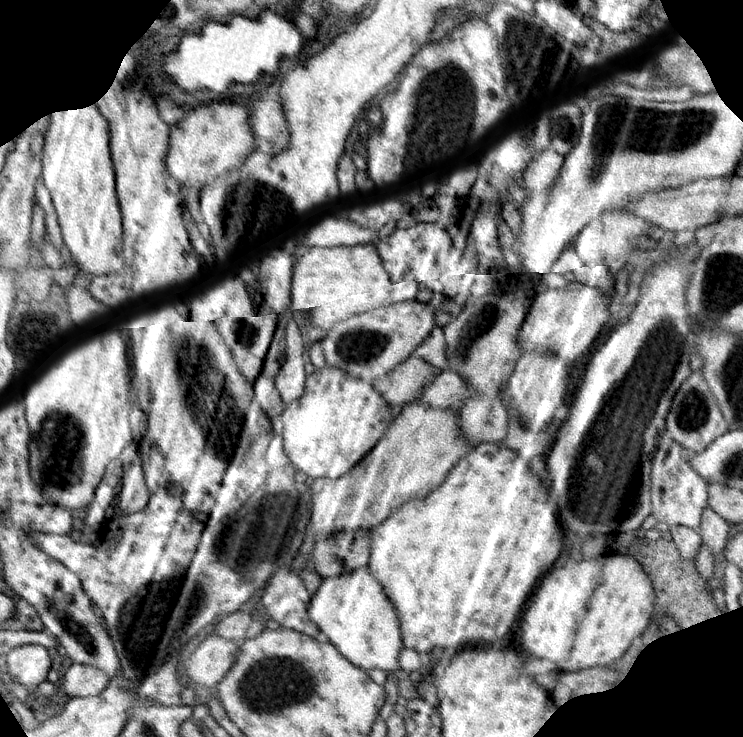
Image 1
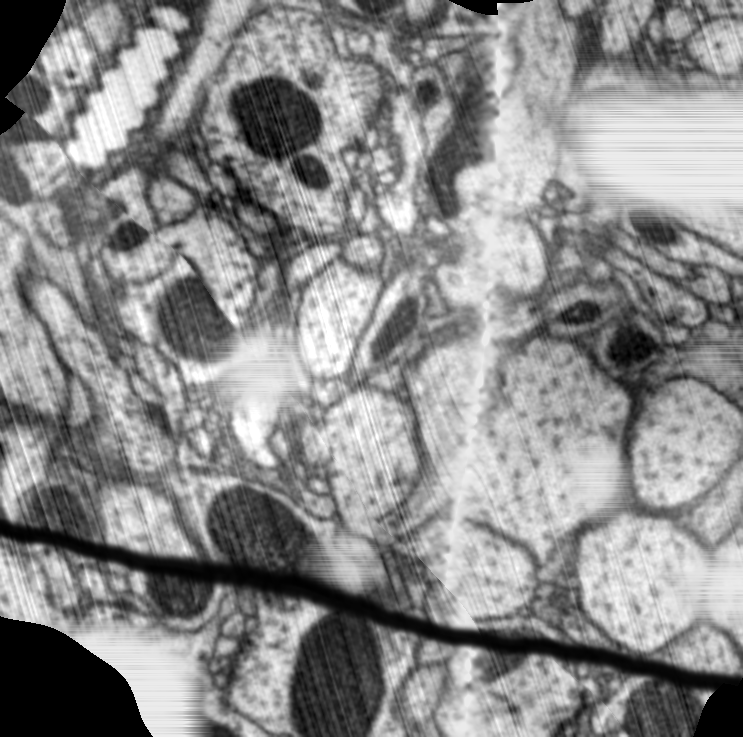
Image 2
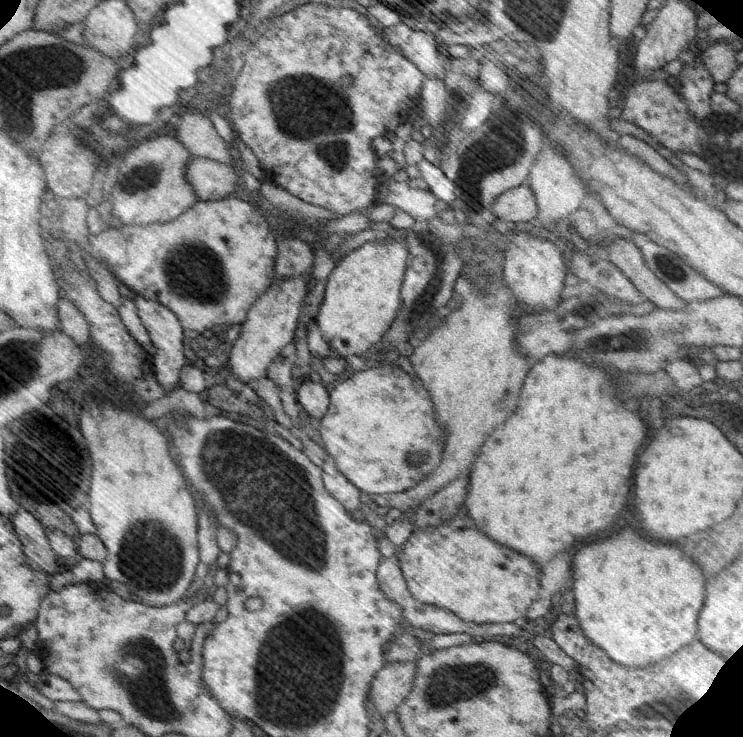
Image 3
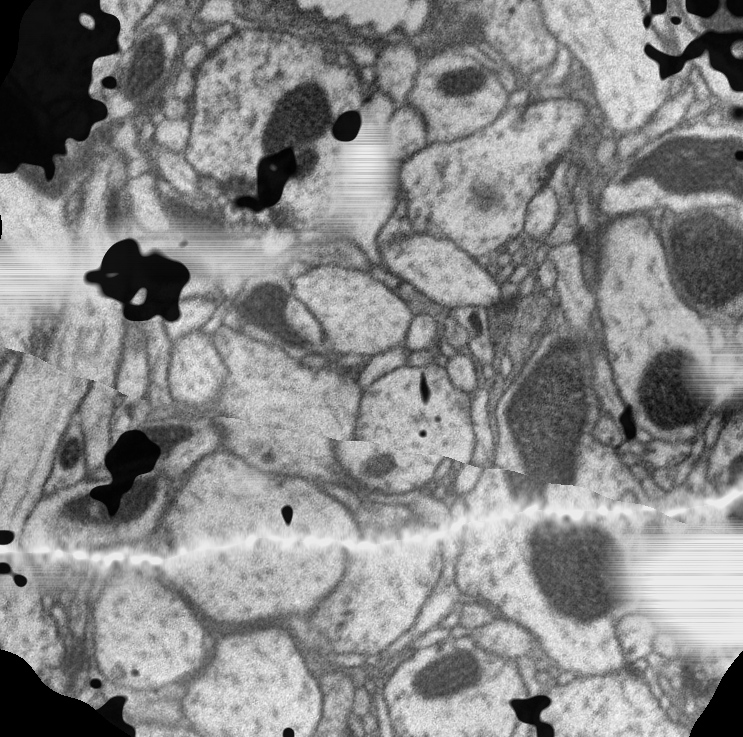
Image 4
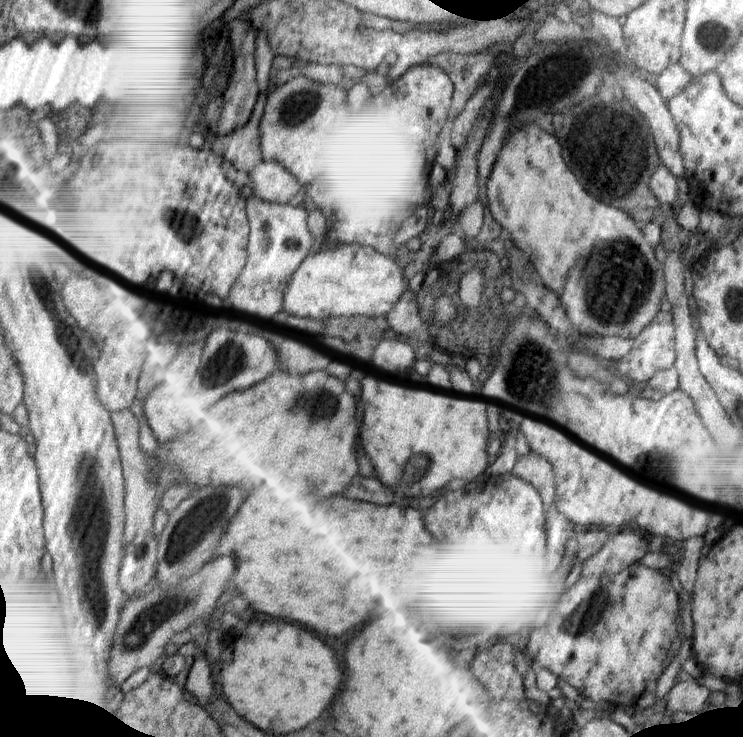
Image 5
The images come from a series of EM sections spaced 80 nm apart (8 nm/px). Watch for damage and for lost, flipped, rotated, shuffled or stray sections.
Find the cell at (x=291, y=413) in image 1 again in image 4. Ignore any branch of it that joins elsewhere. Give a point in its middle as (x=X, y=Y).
(x=413, y=439)

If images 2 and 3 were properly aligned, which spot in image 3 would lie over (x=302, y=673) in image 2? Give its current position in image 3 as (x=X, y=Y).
(x=265, y=663)

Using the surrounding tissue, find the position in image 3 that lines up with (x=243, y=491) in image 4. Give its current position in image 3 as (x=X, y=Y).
(x=548, y=400)

